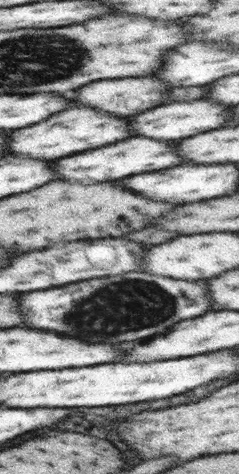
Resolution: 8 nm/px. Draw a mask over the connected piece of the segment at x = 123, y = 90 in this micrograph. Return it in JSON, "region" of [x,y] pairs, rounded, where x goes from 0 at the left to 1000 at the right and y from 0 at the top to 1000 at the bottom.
{"region":[[[506,165],[506,169],[414,169],[389,177],[364,177],[356,186],[322,186],[322,190],[289,190],[272,198],[272,207],[331,215],[339,224],[381,224],[406,228],[423,236],[456,236],[481,245],[556,245],[582,241],[615,228],[649,228],[674,224],[682,211],[699,207],[707,181],[669,169],[669,165]]]}

